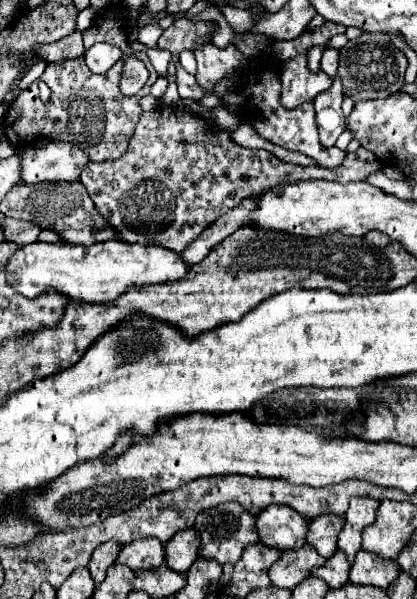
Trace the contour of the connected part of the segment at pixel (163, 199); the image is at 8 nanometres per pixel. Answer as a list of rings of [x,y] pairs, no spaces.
[[[160,105],[150,113],[142,113],[136,129],[130,137],[128,149],[122,157],[104,161],[104,163],[88,163],[80,175],[90,199],[94,201],[100,215],[120,233],[120,239],[126,243],[140,245],[160,245],[172,249],[174,253],[182,253],[188,243],[192,243],[212,221],[236,209],[244,199],[256,197],[284,181],[302,181],[302,179],[328,179],[338,183],[348,181],[364,181],[372,171],[382,171],[382,163],[364,147],[356,153],[348,153],[342,165],[336,169],[320,169],[320,167],[300,167],[292,163],[284,163],[274,153],[266,149],[244,149],[234,143],[228,133],[216,131],[214,125],[206,123],[202,117],[194,113],[182,111],[180,107]]]

